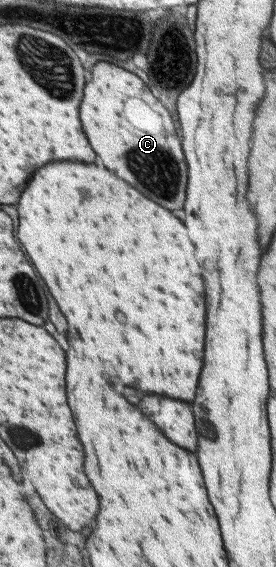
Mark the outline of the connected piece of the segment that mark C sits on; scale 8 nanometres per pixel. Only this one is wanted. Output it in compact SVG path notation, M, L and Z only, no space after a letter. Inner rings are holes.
M98 61L90 71L90 81L84 85L78 111L82 111L86 139L90 139L90 147L98 151L100 163L108 171L114 171L114 175L138 187L138 191L154 199L154 203L162 203L166 209L182 209L186 163L174 123L162 103L150 95L148 87L136 75Z

